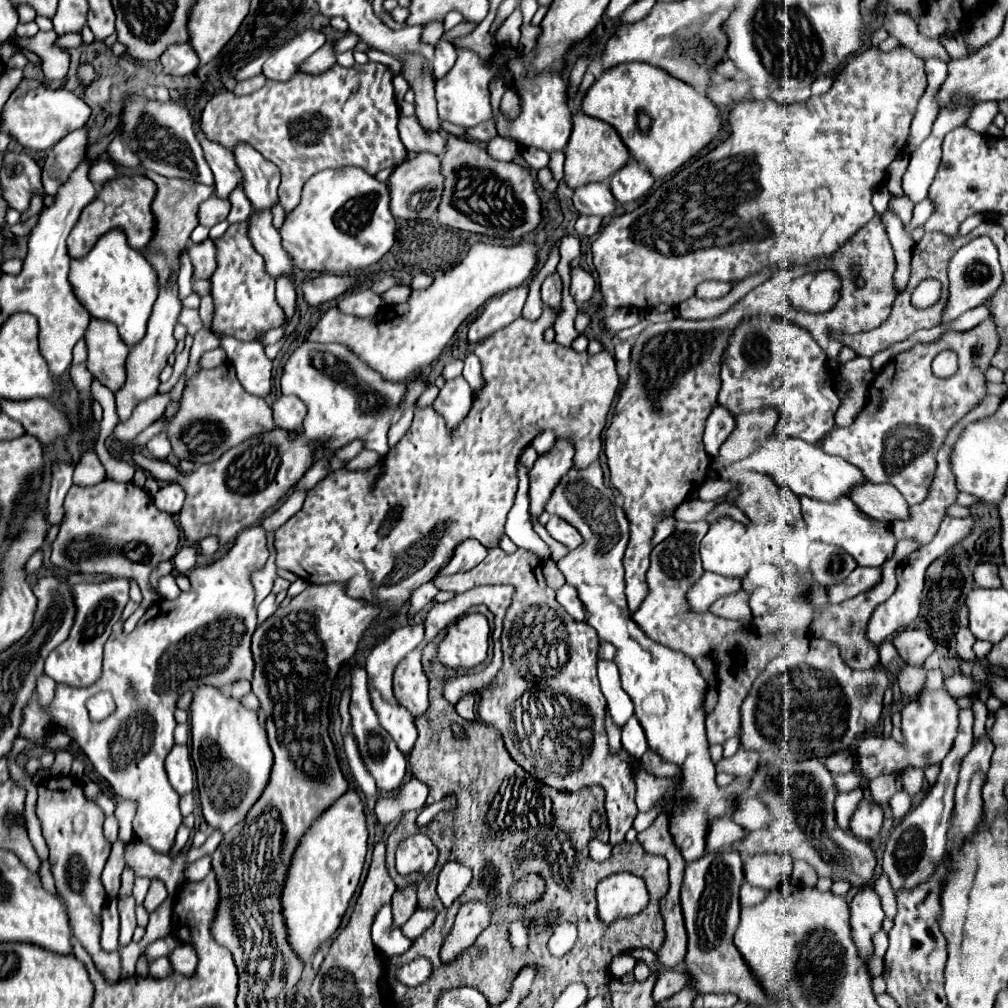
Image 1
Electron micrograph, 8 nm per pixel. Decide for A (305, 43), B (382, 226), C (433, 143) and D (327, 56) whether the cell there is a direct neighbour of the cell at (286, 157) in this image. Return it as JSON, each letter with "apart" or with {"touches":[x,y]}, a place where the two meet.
{"A":{"touches":[282,80]},"B":{"touches":[324,170]},"C":{"touches":[400,136]},"D":{"touches":[317,74]}}

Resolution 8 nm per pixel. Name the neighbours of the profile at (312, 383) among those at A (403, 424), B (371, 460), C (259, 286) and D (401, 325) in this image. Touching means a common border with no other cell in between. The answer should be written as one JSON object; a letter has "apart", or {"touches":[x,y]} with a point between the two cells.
{"A":{"touches":[389,428]},"B":{"touches":[373,450]},"C":"apart","D":{"touches":[363,359]}}

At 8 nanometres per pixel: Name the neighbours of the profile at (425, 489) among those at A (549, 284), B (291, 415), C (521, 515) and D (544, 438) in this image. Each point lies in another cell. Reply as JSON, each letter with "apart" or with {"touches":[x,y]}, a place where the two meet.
{"A":{"touches":[551,307]},"B":"apart","C":{"touches":[515,496]},"D":{"touches":[544,430]}}

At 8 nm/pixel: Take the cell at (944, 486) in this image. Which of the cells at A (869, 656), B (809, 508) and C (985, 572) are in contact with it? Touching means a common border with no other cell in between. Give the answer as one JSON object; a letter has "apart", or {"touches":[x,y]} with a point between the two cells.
{"A":{"touches":[910,540]},"B":{"touches":[893,533]},"C":"apart"}

